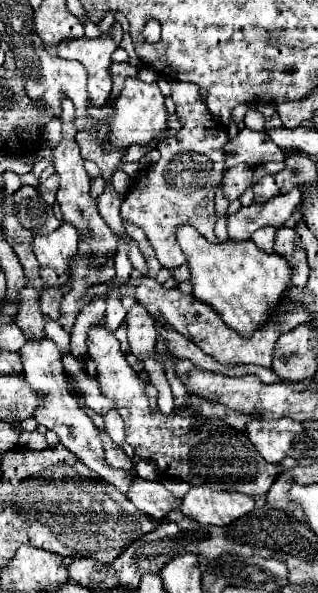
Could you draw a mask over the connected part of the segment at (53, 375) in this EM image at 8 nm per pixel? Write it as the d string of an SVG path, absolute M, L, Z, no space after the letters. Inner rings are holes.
M25 335L25 339L27 341L21 347L21 351L19 351L21 361L23 361L23 373L27 375L27 381L29 381L31 389L37 391L37 393L41 393L41 397L43 397L41 405L35 411L37 423L45 425L49 431L55 431L57 437L59 437L59 441L81 463L85 463L91 471L95 471L107 483L115 485L125 495L127 489L129 489L129 483L131 483L131 475L125 473L125 471L115 471L115 469L111 469L105 463L103 443L101 443L101 437L99 437L99 429L93 425L91 417L85 415L85 411L77 405L77 399L73 399L73 395L67 389L69 381L67 381L67 375L65 375L63 365L61 365L61 351L59 351L59 347L47 335L43 335L41 339L35 339L33 335Z

